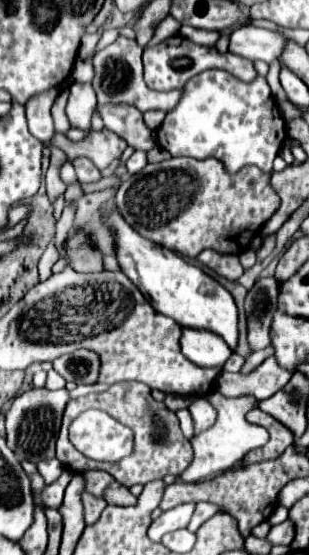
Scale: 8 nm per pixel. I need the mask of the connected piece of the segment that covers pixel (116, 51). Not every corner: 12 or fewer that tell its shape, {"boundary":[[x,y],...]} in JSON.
{"boundary":[[125,37],[93,57],[99,105],[171,111],[183,91],[143,81],[143,49]]}

